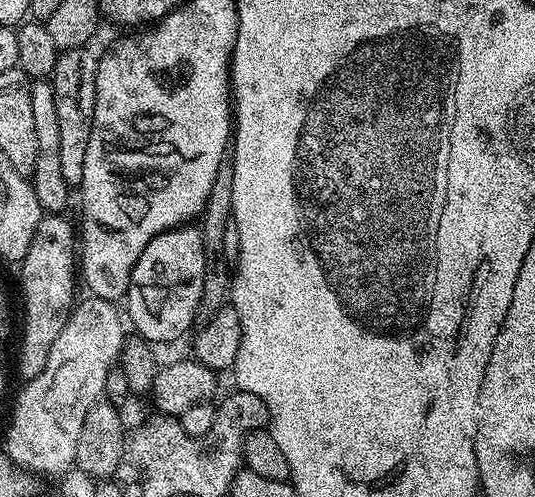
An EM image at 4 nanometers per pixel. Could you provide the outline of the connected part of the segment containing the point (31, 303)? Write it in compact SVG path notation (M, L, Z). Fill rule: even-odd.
M61 214L42 215L39 226L31 238L31 246L27 246L27 254L19 261L21 268L21 300L25 303L25 333L21 336L21 353L17 356L17 368L21 371L22 381L34 380L43 374L43 366L47 366L47 354L51 354L51 345L59 336L59 330L67 322L73 310L73 274L75 278L75 228L65 221Z

